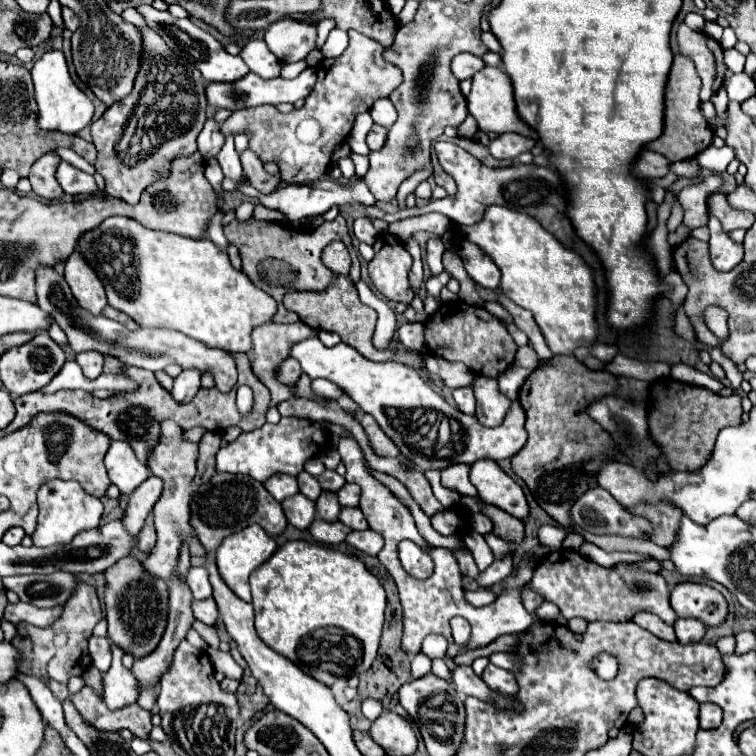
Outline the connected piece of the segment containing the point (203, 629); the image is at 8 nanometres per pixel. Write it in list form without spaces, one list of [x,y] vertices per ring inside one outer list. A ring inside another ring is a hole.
[[[195,620],[192,624],[192,628],[200,634],[200,636],[207,642],[210,647],[216,650],[220,650],[220,640],[216,630],[213,627],[205,625],[202,622],[199,622],[198,620]]]

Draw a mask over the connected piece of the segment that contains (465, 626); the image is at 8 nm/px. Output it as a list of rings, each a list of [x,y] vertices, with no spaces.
[[[461,616],[451,618],[451,630],[453,630],[453,638],[455,638],[455,642],[459,646],[467,644],[467,640],[471,636],[471,626],[469,626],[469,622],[465,618],[461,618]]]

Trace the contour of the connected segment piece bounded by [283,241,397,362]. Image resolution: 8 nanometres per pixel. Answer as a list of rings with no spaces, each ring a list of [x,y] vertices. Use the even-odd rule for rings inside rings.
[[[341,241],[332,242],[323,250],[321,260],[333,272],[333,280],[327,286],[327,290],[323,290],[323,292],[289,292],[283,298],[285,308],[297,312],[301,316],[301,320],[313,330],[337,332],[343,338],[343,342],[347,342],[351,348],[357,348],[357,352],[361,356],[365,356],[367,360],[373,360],[373,362],[391,360],[391,356],[397,350],[397,344],[395,344],[395,340],[389,340],[385,350],[377,350],[373,346],[373,330],[375,330],[375,322],[377,322],[377,312],[359,300],[357,288],[349,280],[351,258],[349,258],[349,252],[345,245]]]

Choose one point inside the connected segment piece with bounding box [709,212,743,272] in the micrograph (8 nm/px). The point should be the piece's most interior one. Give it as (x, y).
(725, 254)

